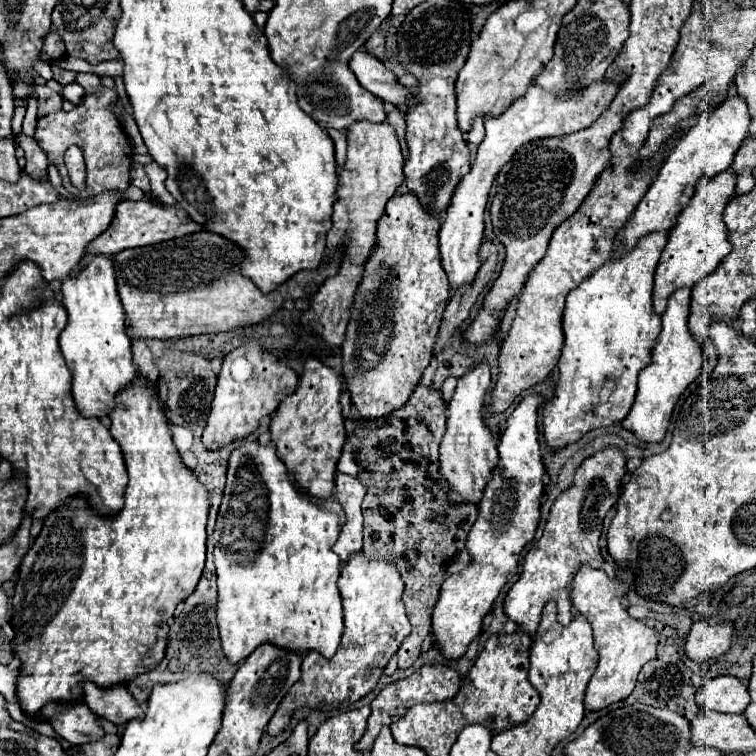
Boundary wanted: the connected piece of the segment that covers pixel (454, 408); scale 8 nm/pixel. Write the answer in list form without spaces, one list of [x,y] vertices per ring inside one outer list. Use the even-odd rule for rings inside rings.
[[[487,363],[473,365],[459,381],[453,399],[447,405],[447,431],[439,447],[441,475],[449,481],[451,501],[479,503],[489,481],[491,469],[497,465],[497,433],[485,425],[483,403],[491,385],[491,369]]]

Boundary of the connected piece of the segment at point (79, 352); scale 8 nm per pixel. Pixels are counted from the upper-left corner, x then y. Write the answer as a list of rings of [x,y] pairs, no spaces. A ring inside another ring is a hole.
[[[95,255],[91,261],[61,281],[61,301],[69,313],[67,327],[59,335],[59,347],[73,373],[73,399],[85,417],[103,417],[113,409],[113,397],[135,375],[131,363],[131,339],[123,325],[123,305],[117,293],[115,261]]]

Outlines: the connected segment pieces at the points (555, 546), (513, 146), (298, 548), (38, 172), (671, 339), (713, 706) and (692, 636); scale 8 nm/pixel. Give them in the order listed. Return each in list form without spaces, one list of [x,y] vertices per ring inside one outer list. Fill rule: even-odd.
[[[609,445],[595,455],[587,457],[575,471],[575,481],[569,489],[565,489],[553,503],[545,531],[537,541],[537,549],[531,549],[525,555],[523,571],[519,581],[509,589],[505,597],[505,613],[515,623],[523,625],[523,629],[533,637],[543,605],[547,601],[557,603],[557,619],[561,625],[571,621],[571,583],[575,573],[583,563],[591,563],[591,567],[601,567],[603,557],[599,549],[599,537],[603,529],[603,519],[607,511],[617,503],[619,485],[625,477],[625,453]]]
[[[617,71],[613,77],[601,77],[583,89],[563,91],[557,95],[551,91],[541,91],[537,85],[531,85],[529,91],[523,97],[519,97],[511,109],[505,111],[505,115],[485,121],[485,139],[477,149],[471,171],[455,187],[455,193],[447,207],[445,221],[439,231],[441,263],[445,273],[449,275],[451,293],[459,291],[465,285],[471,285],[471,281],[475,281],[475,275],[481,267],[479,247],[483,241],[483,213],[485,213],[491,183],[495,175],[501,171],[501,167],[513,159],[515,151],[523,147],[523,143],[531,143],[535,139],[545,139],[545,137],[561,137],[589,127],[611,105],[623,81],[627,81],[627,73]]]
[[[259,439],[245,441],[231,451],[227,485],[213,531],[219,587],[217,625],[223,653],[231,663],[241,663],[261,643],[277,643],[277,647],[299,653],[315,649],[327,659],[335,655],[343,633],[343,605],[337,591],[341,559],[331,547],[343,523],[345,511],[335,497],[319,503],[307,491],[295,487],[285,463],[277,457],[273,441],[265,445]]]
[[[25,133],[15,135],[15,143],[25,151],[25,171],[35,177],[35,179],[47,179],[47,155],[43,153],[43,149],[37,145],[35,137],[29,137]]]
[[[681,287],[669,297],[667,309],[663,313],[663,329],[651,351],[651,363],[639,373],[639,389],[637,389],[635,403],[629,415],[623,419],[623,427],[631,429],[641,441],[647,443],[661,441],[665,437],[677,399],[687,389],[687,385],[701,373],[703,367],[701,345],[695,341],[693,333],[687,327],[689,301],[691,301],[689,287]]]
[[[719,675],[709,679],[697,691],[697,703],[703,709],[719,713],[743,713],[749,705],[747,687],[733,675]]]
[[[699,619],[693,623],[693,627],[687,635],[685,653],[687,653],[687,657],[691,657],[699,663],[717,659],[719,655],[727,653],[727,647],[731,647],[731,635],[733,635],[731,621],[709,625],[705,619]]]

